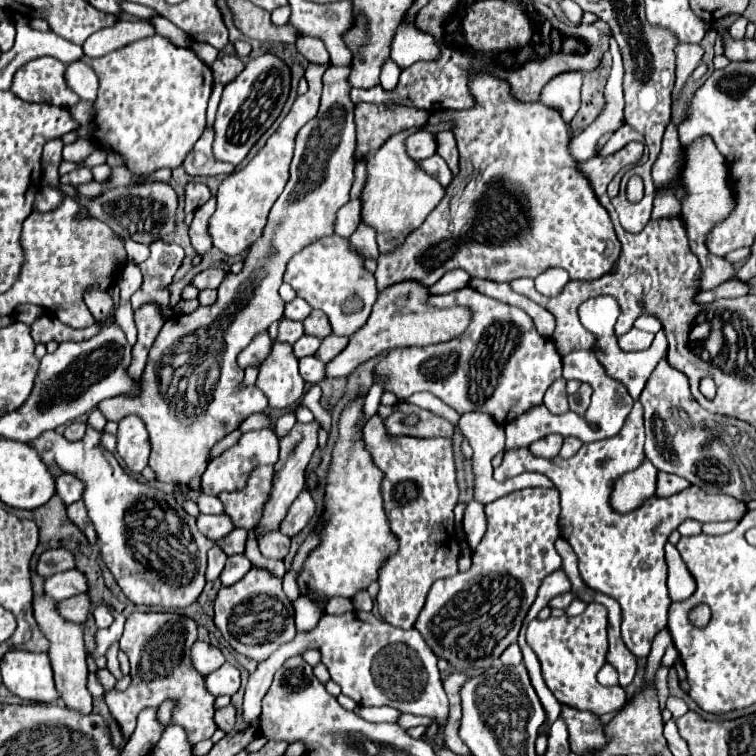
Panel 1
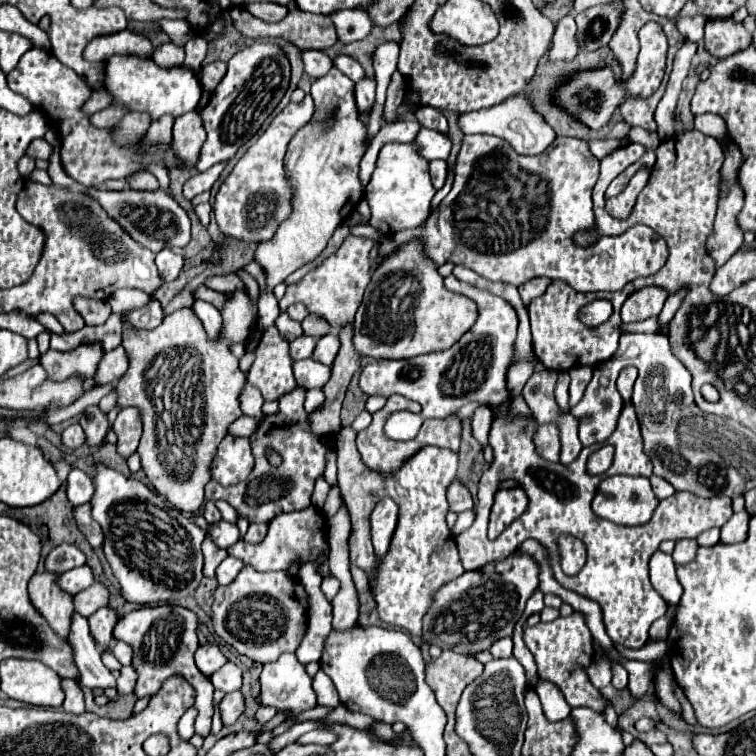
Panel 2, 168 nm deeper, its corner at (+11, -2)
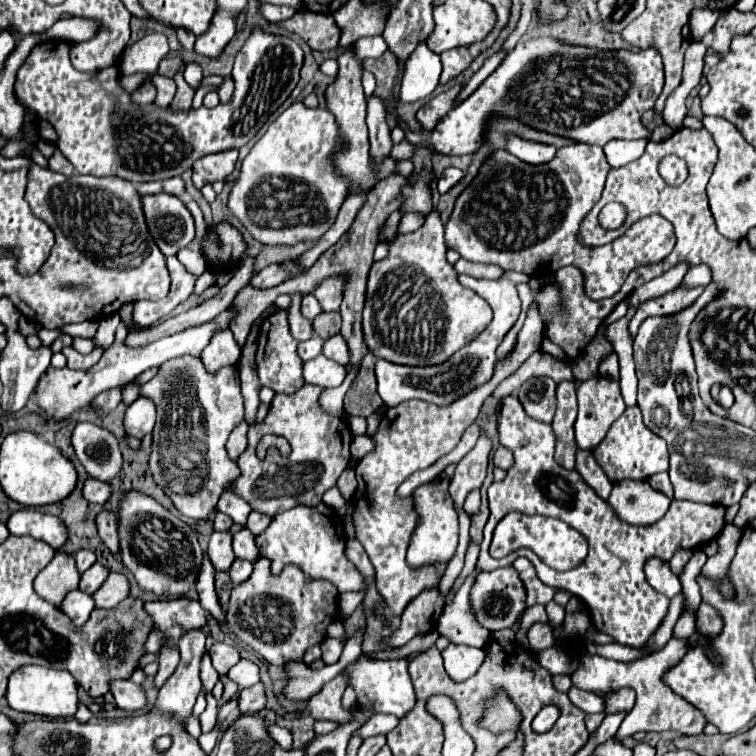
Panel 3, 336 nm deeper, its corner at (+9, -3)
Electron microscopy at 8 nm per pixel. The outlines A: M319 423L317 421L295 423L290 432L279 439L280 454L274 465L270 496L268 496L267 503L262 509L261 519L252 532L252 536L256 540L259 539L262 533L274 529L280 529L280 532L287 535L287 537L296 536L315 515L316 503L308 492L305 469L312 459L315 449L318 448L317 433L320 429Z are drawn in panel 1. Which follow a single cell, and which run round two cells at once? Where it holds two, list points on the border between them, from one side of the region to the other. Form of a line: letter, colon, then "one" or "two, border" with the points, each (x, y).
A: two, border (306, 488), (288, 507), (284, 518), (280, 522), (280, 528)

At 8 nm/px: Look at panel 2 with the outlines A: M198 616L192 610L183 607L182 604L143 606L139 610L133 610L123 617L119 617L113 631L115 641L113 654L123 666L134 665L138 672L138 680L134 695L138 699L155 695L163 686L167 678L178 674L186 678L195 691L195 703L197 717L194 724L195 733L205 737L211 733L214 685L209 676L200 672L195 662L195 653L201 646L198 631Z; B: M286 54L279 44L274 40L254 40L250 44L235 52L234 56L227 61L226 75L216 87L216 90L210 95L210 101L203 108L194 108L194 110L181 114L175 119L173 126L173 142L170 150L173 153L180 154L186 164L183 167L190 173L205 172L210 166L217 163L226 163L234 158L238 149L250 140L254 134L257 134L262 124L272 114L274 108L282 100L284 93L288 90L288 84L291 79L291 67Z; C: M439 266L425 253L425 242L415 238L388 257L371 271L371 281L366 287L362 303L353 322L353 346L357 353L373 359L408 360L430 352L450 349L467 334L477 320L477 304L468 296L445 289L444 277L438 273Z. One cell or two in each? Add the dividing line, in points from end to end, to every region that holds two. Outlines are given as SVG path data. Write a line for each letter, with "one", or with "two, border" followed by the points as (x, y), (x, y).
A: two, border (116, 642), (123, 640), (132, 646), (131, 664)
B: two, border (200, 108), (199, 115), (205, 131), (205, 138), (194, 161), (194, 169), (196, 171)
C: one

